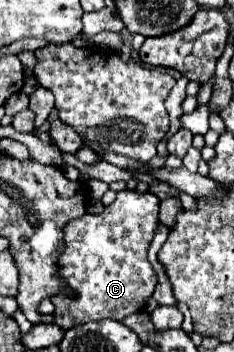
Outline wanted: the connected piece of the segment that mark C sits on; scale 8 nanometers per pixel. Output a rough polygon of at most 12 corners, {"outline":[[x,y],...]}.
{"outline":[[122,190],[64,226],[62,330],[140,312],[154,194]]}

